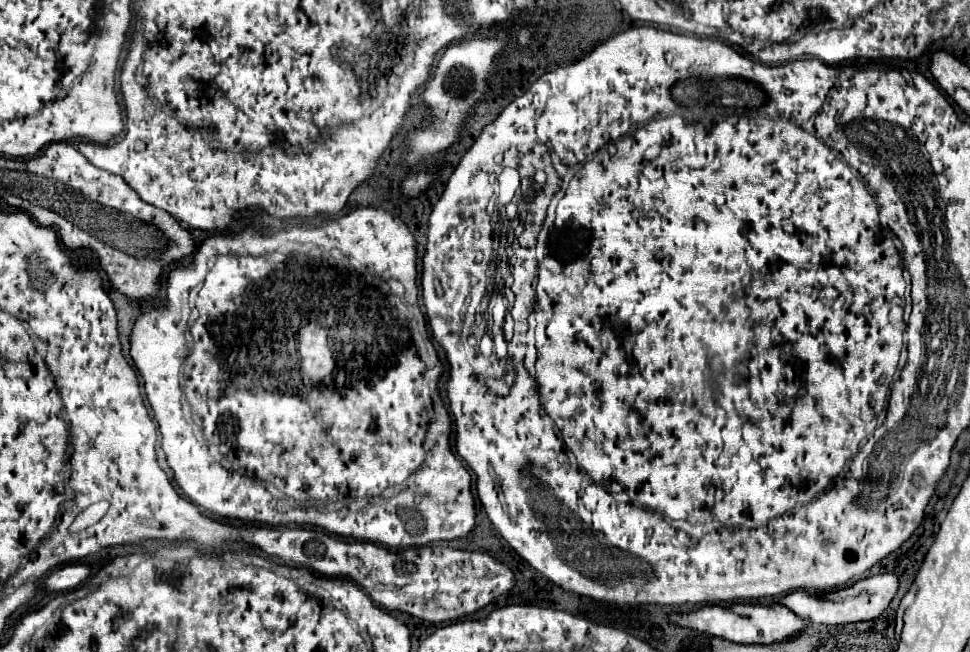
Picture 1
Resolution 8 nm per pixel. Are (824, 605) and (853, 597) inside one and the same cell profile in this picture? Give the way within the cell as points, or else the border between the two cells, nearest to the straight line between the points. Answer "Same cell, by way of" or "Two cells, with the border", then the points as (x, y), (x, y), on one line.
Same cell, by way of (848, 605)

